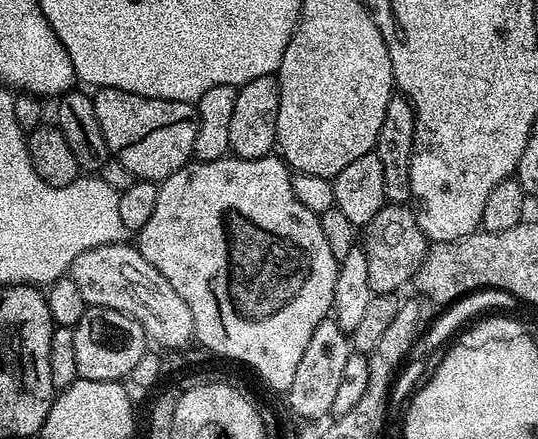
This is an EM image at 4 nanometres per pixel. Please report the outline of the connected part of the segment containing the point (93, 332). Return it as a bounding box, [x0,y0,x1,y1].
[74,307,149,381]

